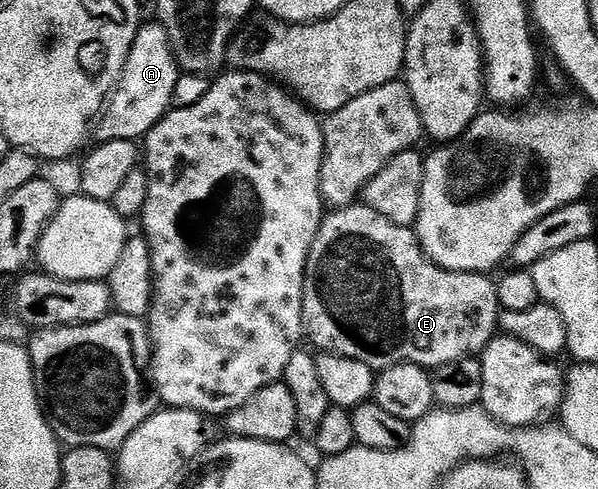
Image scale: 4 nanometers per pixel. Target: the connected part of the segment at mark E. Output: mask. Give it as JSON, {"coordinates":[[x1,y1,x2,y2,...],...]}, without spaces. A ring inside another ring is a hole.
{"coordinates":[[356,204,332,209,324,217,321,228,313,240,313,248,307,261,307,279,303,293,303,325,306,337,309,342,311,338,312,344,310,343,310,345,316,351,325,354,340,354,346,358,361,360,361,364,369,364,369,368,376,372,388,370,397,364,413,364,423,367,428,372,436,372,442,366,453,365,454,362,463,361,466,358,478,359,482,355,483,349,497,336,500,313,499,288,494,277,491,279,491,276,486,273,453,272,436,266,423,250,423,246,419,242,419,235,412,227,393,224,393,220,385,220,385,216,381,216,381,212,373,212,373,208,368,206]]}

